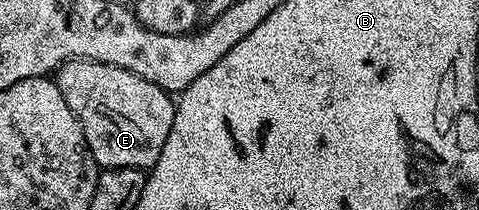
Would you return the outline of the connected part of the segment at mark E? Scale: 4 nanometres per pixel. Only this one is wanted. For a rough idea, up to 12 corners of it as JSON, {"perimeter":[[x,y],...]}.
{"perimeter":[[109,63],[54,78],[101,168],[150,169],[176,105]]}

